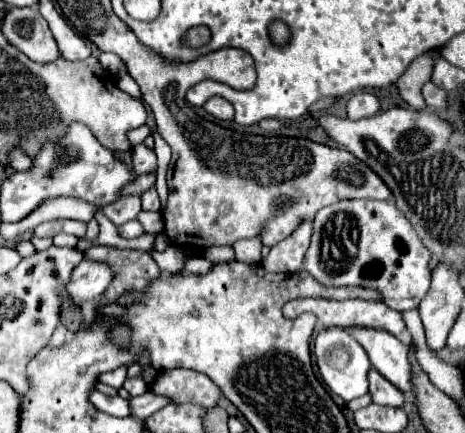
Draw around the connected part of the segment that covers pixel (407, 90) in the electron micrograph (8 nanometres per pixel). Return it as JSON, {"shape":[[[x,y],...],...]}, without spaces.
{"shape":[[[434,52],[422,54],[418,60],[414,60],[412,66],[408,66],[408,70],[404,72],[404,76],[400,76],[400,80],[396,82],[398,94],[400,94],[412,108],[426,108],[420,88],[430,80],[432,66],[434,66],[432,62],[434,62]]]}

